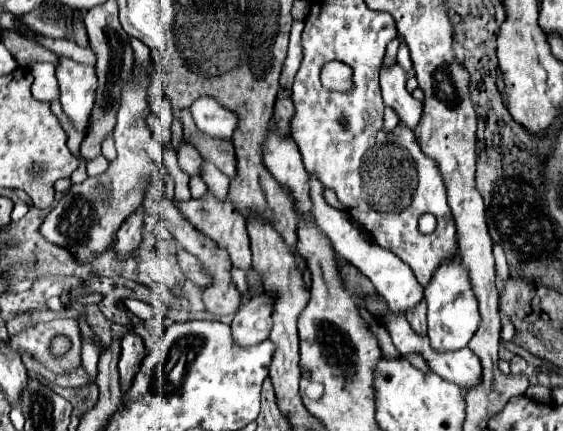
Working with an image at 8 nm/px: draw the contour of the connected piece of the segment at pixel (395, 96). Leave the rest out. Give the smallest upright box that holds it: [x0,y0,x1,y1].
[379,62,423,130]

